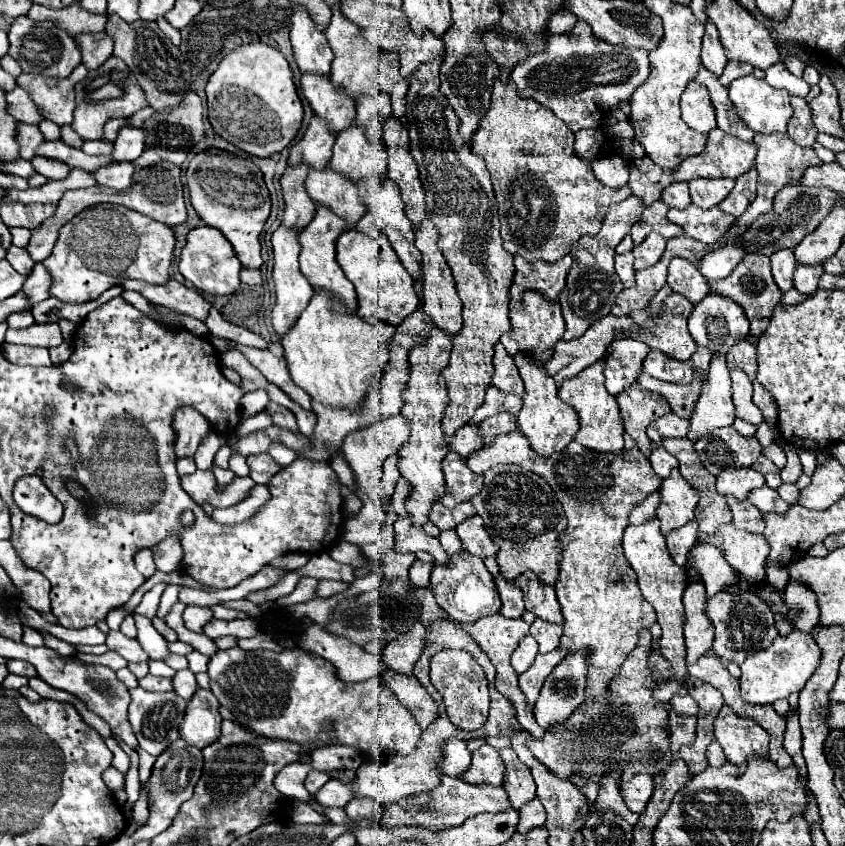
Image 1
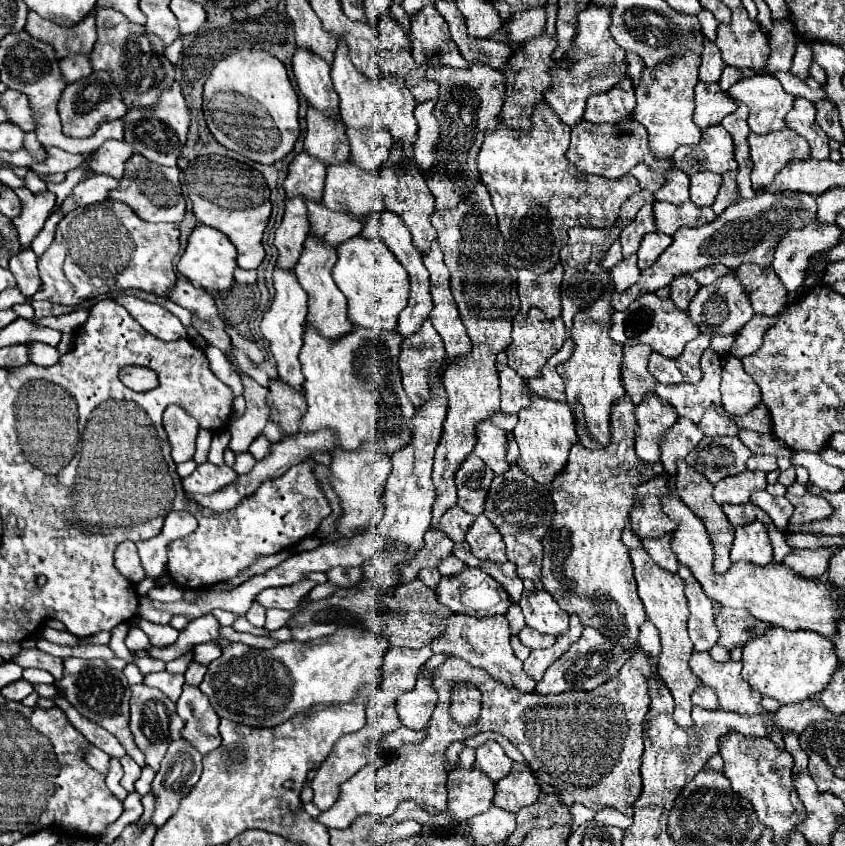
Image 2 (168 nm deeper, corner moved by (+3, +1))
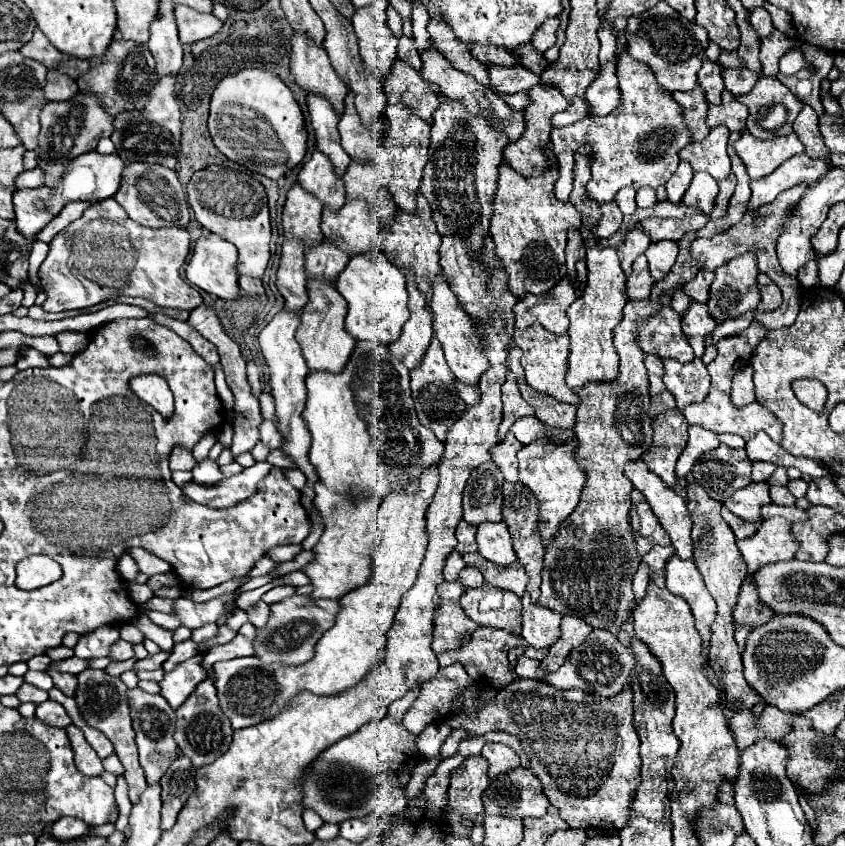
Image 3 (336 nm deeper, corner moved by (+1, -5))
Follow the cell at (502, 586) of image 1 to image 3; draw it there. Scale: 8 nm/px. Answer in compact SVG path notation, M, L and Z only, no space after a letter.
M478 552L474 554L464 554L464 560L468 566L476 566L484 580L500 590L508 590L508 592L514 592L516 596L522 596L524 590L526 590L526 582L528 582L528 576L526 576L526 570L522 568L522 564L514 562L510 566L498 566L486 558L482 558Z

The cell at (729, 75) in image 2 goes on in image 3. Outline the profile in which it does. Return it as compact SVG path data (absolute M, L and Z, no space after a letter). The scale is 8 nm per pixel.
M726 68L724 70L724 84L734 96L742 96L744 92L750 92L756 80L758 80L758 74L750 72L748 68Z

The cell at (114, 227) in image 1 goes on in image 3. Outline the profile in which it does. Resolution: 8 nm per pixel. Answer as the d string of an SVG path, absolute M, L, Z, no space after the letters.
M114 198L94 202L50 242L50 254L40 266L40 280L46 292L42 308L46 312L64 312L96 306L120 296L142 296L162 308L194 310L202 304L202 296L180 276L188 252L188 230L146 228L130 220Z

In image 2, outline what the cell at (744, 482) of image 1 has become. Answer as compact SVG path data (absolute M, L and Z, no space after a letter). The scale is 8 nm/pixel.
M746 470L744 474L736 474L732 478L724 478L718 484L714 484L714 500L718 504L746 504L750 494L754 490L764 490L766 488L766 474L756 470L750 472Z

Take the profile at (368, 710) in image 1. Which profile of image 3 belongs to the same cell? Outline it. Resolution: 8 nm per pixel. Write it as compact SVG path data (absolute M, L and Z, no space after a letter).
M428 468L422 476L408 484L406 492L390 494L384 498L376 512L374 522L374 574L370 582L358 590L348 592L340 604L342 610L336 616L336 624L320 638L314 650L314 658L300 666L286 664L262 664L256 658L234 658L214 664L216 688L224 714L232 720L232 728L248 728L276 716L290 698L302 690L310 690L318 696L340 694L358 680L362 680L376 662L384 656L386 632L394 622L394 614L400 606L400 598L412 588L416 572L424 560L426 548L426 508L432 502L438 484L438 470Z

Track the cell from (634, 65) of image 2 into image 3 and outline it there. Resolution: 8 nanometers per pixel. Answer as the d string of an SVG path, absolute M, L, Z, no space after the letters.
M628 52L620 54L618 58L618 88L622 92L622 106L618 106L616 112L602 118L590 118L566 126L566 128L554 128L552 130L552 150L558 158L558 180L554 184L554 196L562 202L568 202L568 194L572 192L572 168L574 168L574 148L582 144L590 144L594 148L594 160L592 160L592 180L588 182L588 194L592 194L594 200L600 204L614 200L616 192L624 186L630 186L634 190L642 186L658 188L660 184L666 184L672 176L672 168L678 168L678 152L690 144L690 132L686 132L686 124L682 124L682 108L678 108L678 102L670 96L666 88L662 88L656 82L656 76L648 64L642 64L634 60Z

